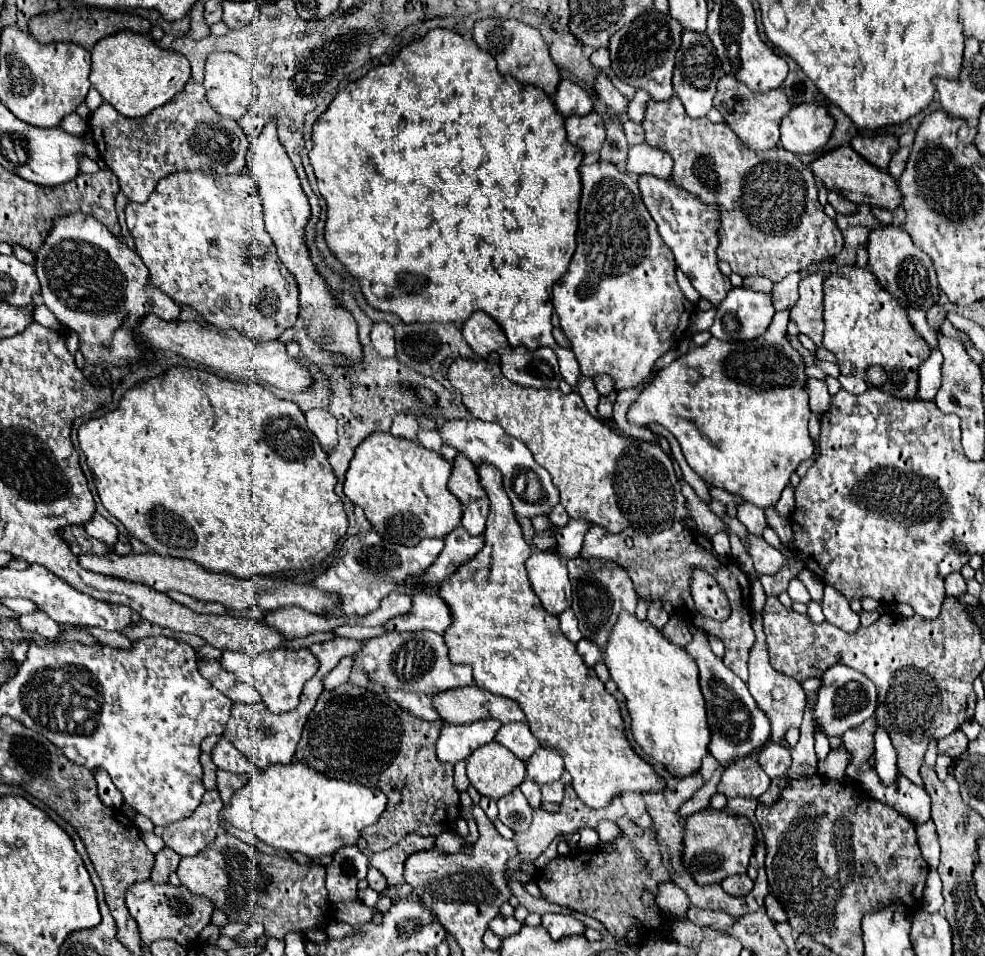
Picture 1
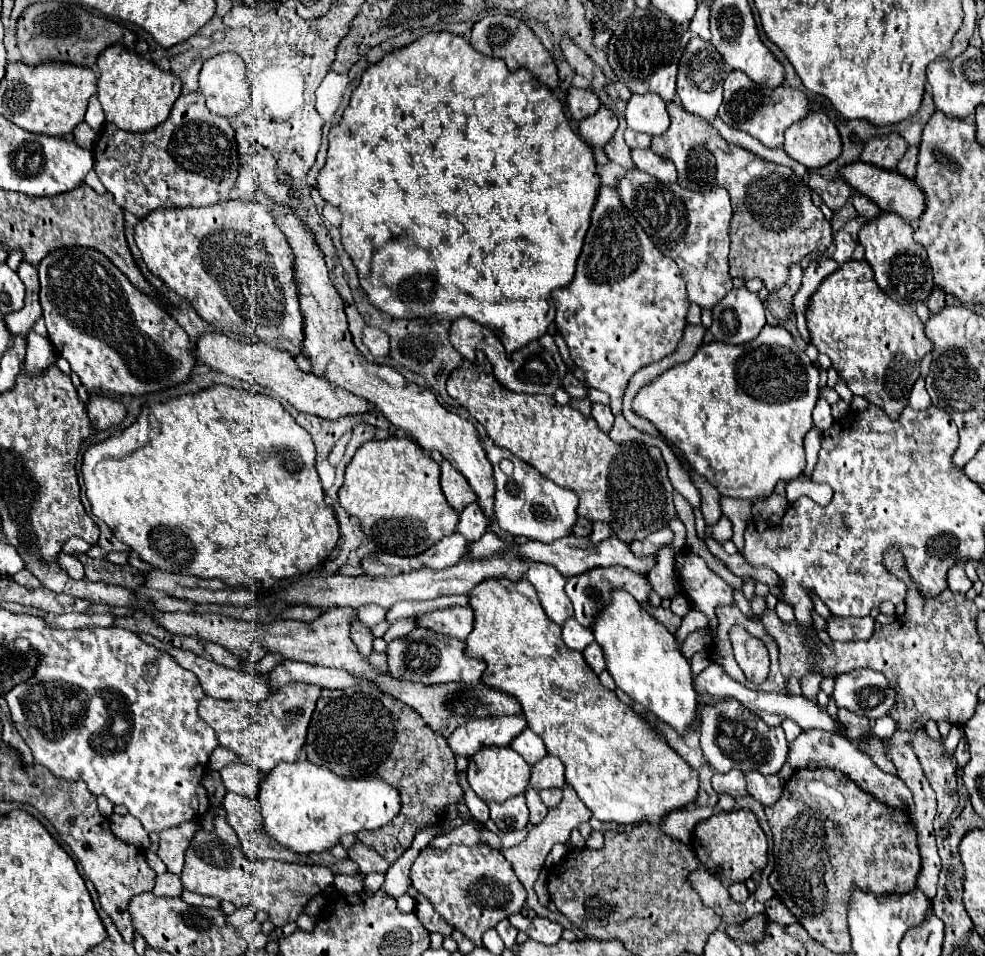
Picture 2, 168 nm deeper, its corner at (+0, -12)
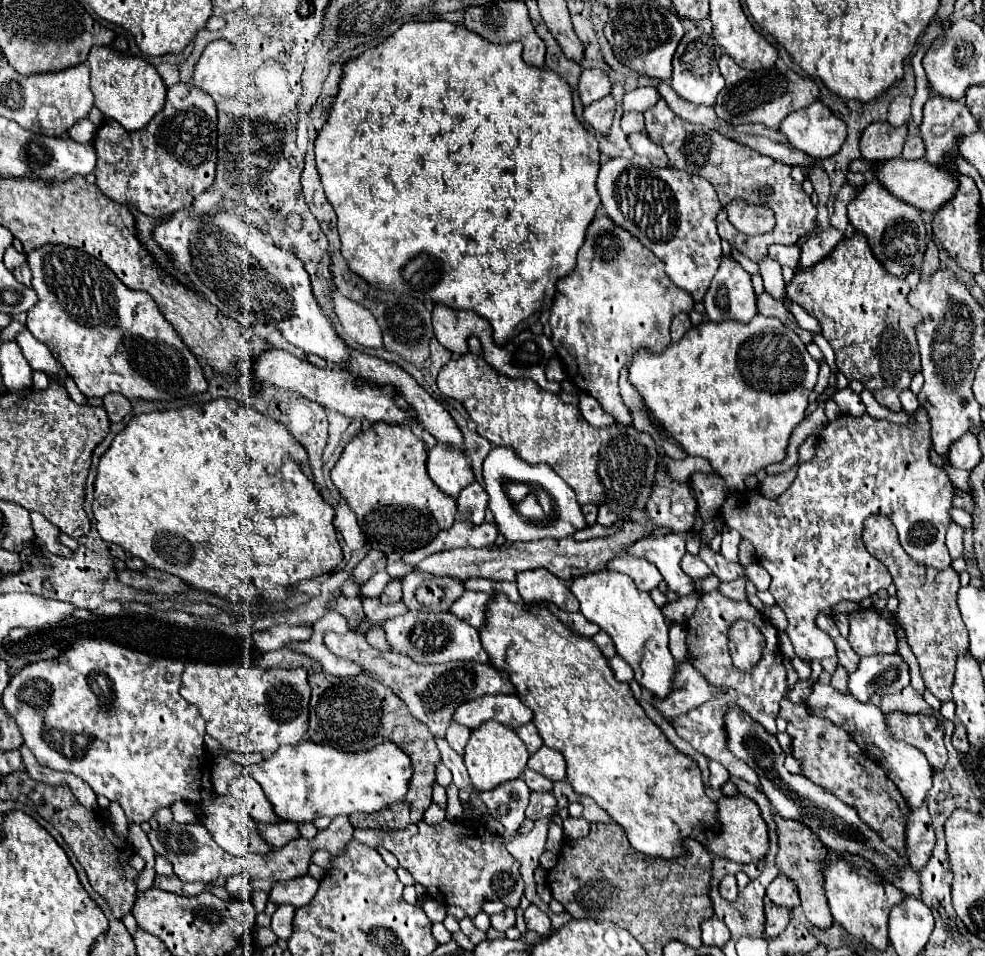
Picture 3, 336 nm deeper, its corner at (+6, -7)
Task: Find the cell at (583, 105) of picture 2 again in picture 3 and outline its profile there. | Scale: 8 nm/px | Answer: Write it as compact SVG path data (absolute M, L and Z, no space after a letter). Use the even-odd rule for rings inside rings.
M585 69L579 79L579 95L583 105L587 107L593 101L603 99L605 95L611 93L611 87L613 87L613 81L609 79L607 73L603 73L601 69Z

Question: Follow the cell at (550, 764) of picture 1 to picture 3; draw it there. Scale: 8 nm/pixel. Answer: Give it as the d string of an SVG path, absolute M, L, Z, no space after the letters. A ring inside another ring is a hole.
M541 747L537 753L533 753L529 757L529 769L553 779L553 781L559 781L559 779L565 779L565 763L563 763L563 757L555 751L555 749L549 749L549 747Z

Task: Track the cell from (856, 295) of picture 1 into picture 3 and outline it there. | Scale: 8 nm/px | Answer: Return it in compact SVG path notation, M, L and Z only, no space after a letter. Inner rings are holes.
M855 231L853 237L845 237L837 243L837 247L819 263L795 271L791 283L785 285L787 295L797 301L803 309L813 313L821 321L823 337L831 343L835 355L837 355L837 367L849 381L861 381L865 389L873 393L879 405L901 411L899 393L903 389L909 389L909 383L915 373L921 371L921 357L917 349L915 339L915 325L919 321L917 309L913 309L907 301L909 283L905 277L895 277L891 273L885 273L883 265L875 259L875 255L869 249L867 239Z

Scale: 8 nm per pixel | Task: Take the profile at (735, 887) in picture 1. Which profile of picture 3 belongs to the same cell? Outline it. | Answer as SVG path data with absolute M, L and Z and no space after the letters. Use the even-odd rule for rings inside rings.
M727 875L721 879L719 883L719 893L721 897L725 897L727 901L735 901L737 899L737 881L733 875Z

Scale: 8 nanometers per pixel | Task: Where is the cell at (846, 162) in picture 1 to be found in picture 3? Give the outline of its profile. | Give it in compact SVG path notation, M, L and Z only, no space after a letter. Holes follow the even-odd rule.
M889 159L877 165L875 177L879 181L883 181L883 185L887 187L889 193L893 193L895 197L901 197L903 201L907 201L909 205L921 209L921 211L937 211L941 209L957 191L957 177L951 175L947 169L943 169L941 165L933 165L927 159Z

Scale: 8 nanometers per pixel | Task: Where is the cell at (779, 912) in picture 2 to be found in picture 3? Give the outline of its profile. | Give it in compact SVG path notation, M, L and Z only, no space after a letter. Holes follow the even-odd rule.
M779 875L767 889L767 897L777 903L777 905L785 905L787 909L795 909L799 905L799 893L795 883L787 877L787 875Z

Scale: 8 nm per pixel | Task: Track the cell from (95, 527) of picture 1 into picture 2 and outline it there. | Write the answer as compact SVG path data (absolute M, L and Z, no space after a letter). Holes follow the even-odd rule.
M71 538L71 540L67 540L67 546L63 546L65 554L69 554L69 556L73 556L73 554L85 554L91 548L93 548L93 544L85 542L83 538Z

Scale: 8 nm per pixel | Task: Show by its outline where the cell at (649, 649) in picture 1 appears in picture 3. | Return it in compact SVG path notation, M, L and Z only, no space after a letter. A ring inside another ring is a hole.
M597 571L573 577L569 589L579 599L581 613L613 639L617 655L633 667L635 681L651 693L665 697L673 685L675 659L669 651L669 625L651 595L639 591L631 577L617 571Z

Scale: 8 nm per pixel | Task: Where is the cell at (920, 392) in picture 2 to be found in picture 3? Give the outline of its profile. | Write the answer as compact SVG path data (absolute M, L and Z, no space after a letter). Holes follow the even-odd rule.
M907 389L907 391L903 391L901 395L899 395L899 399L901 399L901 405L903 405L903 409L907 411L907 413L915 413L915 409L917 407L921 407L919 405L919 401L917 401L917 397Z

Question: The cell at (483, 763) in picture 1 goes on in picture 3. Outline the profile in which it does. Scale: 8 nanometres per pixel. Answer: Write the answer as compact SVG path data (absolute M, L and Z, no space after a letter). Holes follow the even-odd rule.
M485 721L481 727L471 731L471 739L465 747L465 767L469 771L471 783L479 791L495 789L497 785L521 777L523 769L527 767L529 753L523 745L523 741L517 737L517 733L497 721Z

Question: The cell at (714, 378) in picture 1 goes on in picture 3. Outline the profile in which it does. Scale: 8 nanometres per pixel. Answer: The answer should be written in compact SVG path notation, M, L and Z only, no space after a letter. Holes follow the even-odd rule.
M757 313L749 323L703 321L687 329L681 341L671 343L663 353L639 349L629 369L629 381L679 445L689 455L709 459L715 473L725 479L727 489L741 493L745 475L757 473L785 457L787 441L805 417L807 397L817 383L817 373L819 363L807 353L797 333L781 321Z

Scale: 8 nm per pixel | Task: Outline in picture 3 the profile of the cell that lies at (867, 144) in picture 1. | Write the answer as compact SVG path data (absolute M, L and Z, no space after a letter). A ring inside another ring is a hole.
M871 123L861 135L861 155L869 161L887 161L901 155L907 139L907 125L893 127L889 123Z

